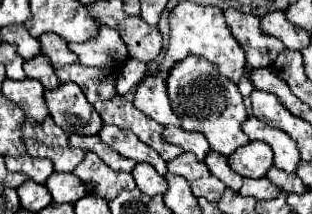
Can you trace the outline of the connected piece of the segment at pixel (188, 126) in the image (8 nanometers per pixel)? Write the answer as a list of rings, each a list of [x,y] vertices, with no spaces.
[[[199,56],[183,58],[181,62],[177,62],[177,66],[173,66],[173,70],[169,70],[167,90],[171,106],[181,118],[183,130],[205,134],[211,150],[229,156],[249,142],[249,138],[245,138],[241,130],[243,122],[247,120],[243,98],[237,86],[229,78],[221,76],[211,62]]]

